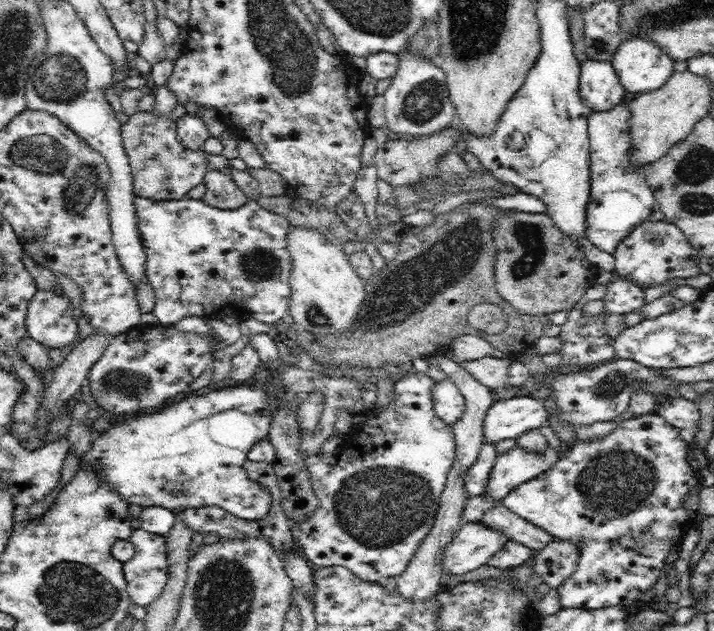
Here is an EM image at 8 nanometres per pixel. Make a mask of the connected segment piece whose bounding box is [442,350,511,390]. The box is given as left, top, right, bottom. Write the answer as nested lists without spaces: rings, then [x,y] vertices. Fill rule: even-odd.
[[[451,350],[442,354],[442,357],[456,361],[456,364],[460,364],[468,374],[492,390],[508,387],[510,359],[500,359],[500,356],[498,358],[486,356],[478,360],[457,360],[457,356]]]

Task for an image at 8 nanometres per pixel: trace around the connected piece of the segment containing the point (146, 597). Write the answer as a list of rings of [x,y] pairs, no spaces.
[[[139,527],[133,529],[129,540],[134,545],[136,551],[131,560],[122,564],[122,570],[127,582],[127,591],[129,592],[131,602],[146,607],[160,596],[160,592],[164,590],[164,586],[168,582],[168,554],[165,535],[146,532]]]

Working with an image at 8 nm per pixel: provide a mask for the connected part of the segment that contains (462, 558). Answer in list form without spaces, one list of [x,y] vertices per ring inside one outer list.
[[[477,521],[460,527],[452,538],[441,567],[444,573],[466,574],[487,564],[498,552],[503,551],[510,542],[502,529]]]

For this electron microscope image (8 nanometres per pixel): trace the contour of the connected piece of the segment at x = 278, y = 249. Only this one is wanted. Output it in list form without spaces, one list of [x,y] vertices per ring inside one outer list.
[[[134,196],[134,211],[136,213],[137,236],[144,246],[145,264],[144,270],[147,281],[153,288],[153,298],[156,304],[153,305],[152,313],[158,322],[164,325],[175,325],[184,316],[198,316],[200,318],[212,320],[212,318],[229,319],[233,321],[259,320],[268,324],[278,322],[289,312],[289,262],[288,250],[285,250],[285,232],[290,226],[290,221],[280,214],[269,212],[260,207],[255,200],[248,200],[244,206],[233,210],[219,210],[214,206],[209,206],[202,199],[192,199],[189,196],[180,200],[153,200],[150,197]]]

